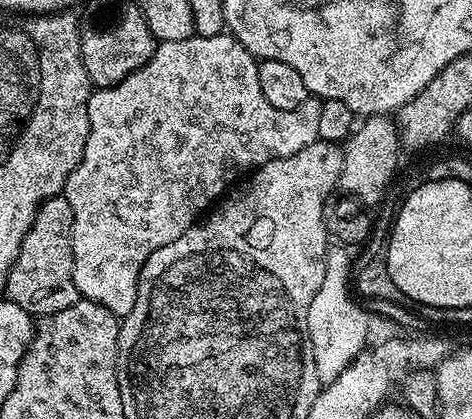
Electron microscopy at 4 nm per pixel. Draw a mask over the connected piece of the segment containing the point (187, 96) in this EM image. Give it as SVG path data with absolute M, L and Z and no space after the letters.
M229 33L216 37L193 35L192 38L184 41L159 43L150 60L140 69L136 69L136 73L124 77L124 81L111 87L91 90L88 101L88 141L84 145L84 153L80 157L80 165L76 165L76 169L72 169L64 192L68 205L72 205L72 217L74 218L72 277L76 281L76 289L81 298L96 301L100 305L104 305L104 309L108 309L113 315L125 317L132 309L132 305L136 305L138 278L142 267L148 261L148 257L152 253L156 253L156 249L168 245L168 241L176 241L176 237L180 237L180 233L184 233L189 227L199 222L203 212L219 197L225 196L228 188L239 177L264 166L268 161L292 157L292 153L300 153L300 149L304 149L318 140L320 133L319 100L311 97L297 109L275 109L264 98L264 92L260 90L258 64L259 60L255 59L252 53L248 53L248 49L244 49L244 45L240 45L240 41Z

